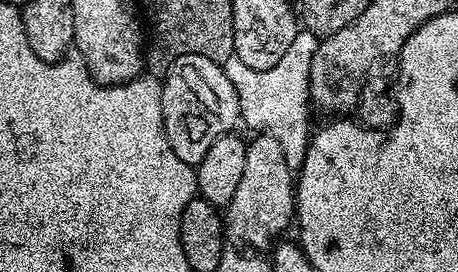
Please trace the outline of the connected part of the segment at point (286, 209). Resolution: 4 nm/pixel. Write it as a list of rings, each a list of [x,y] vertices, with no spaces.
[[[259,134],[255,138],[247,144],[241,182],[225,206],[225,232],[236,240],[232,240],[236,245],[263,250],[259,248],[270,249],[286,233],[283,231],[292,227],[297,180],[285,162],[280,141],[270,134]]]

